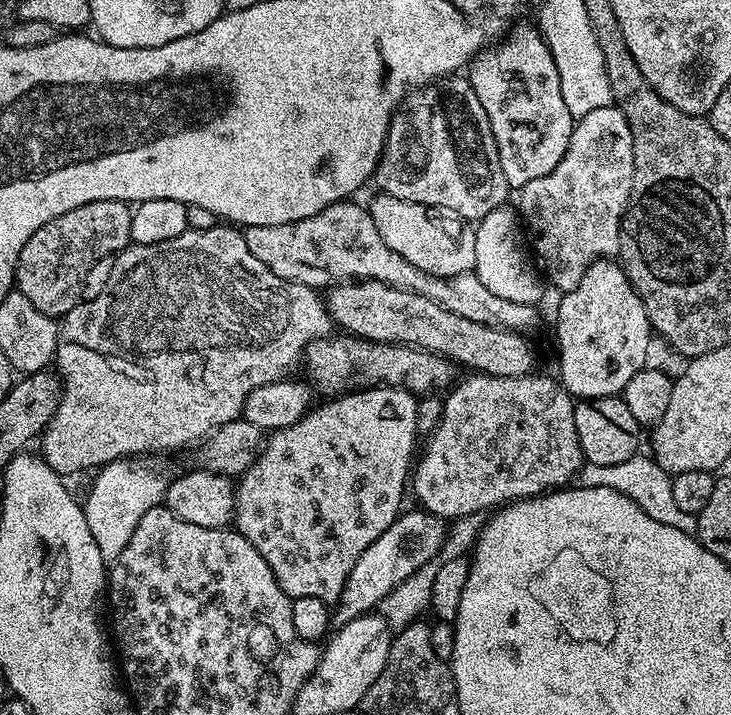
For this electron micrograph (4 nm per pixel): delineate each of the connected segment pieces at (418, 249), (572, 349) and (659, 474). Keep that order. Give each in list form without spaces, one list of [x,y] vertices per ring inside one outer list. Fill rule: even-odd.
[[[376,194],[370,203],[370,211],[374,226],[378,226],[378,234],[382,234],[382,242],[386,242],[390,250],[402,254],[410,266],[418,266],[418,270],[424,270],[431,276],[457,276],[475,269],[475,227],[462,222],[452,232],[425,204],[406,202],[383,194]]]
[[[612,258],[596,260],[588,267],[586,274],[582,274],[582,282],[578,282],[574,290],[563,293],[560,300],[556,312],[556,342],[560,356],[558,378],[563,387],[575,399],[610,397],[623,393],[627,382],[647,365],[650,338],[652,339],[651,324],[645,307],[628,281],[623,267]]]
[[[637,454],[626,462],[618,462],[618,466],[598,466],[585,463],[578,473],[578,480],[585,488],[618,490],[622,494],[626,494],[626,498],[638,502],[638,506],[643,512],[650,514],[650,518],[655,518],[666,526],[674,526],[674,530],[695,533],[696,517],[686,514],[686,510],[681,510],[677,506],[674,499],[672,476],[666,470],[662,470],[662,466],[656,463],[651,455]]]

